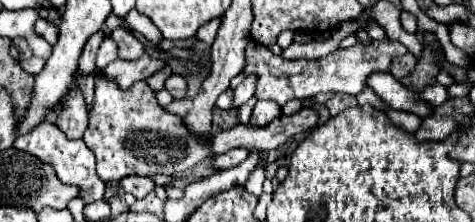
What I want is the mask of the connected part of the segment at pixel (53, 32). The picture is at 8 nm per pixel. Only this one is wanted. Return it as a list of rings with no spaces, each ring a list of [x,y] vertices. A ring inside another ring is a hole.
[[[39,18],[37,22],[35,22],[35,32],[41,36],[41,38],[45,38],[49,44],[55,44],[57,42],[57,26],[55,24],[49,24],[45,18]]]

